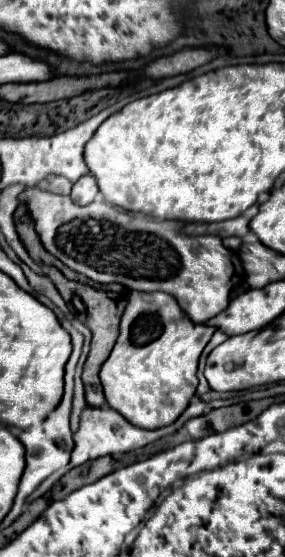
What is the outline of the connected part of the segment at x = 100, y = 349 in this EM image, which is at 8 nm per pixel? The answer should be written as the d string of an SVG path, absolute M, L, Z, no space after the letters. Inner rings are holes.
M50 266L46 268L46 276L54 282L54 286L58 288L60 296L66 300L66 304L72 306L76 318L86 324L92 332L92 348L90 348L90 354L88 354L88 360L84 364L84 372L82 372L82 380L84 380L84 388L86 388L86 402L88 406L104 406L106 404L106 398L104 398L104 392L102 392L102 384L100 384L100 368L102 364L106 362L106 358L110 356L114 344L116 344L116 338L118 338L118 324L120 324L120 316L126 308L126 298L120 294L116 298L110 296L110 292L104 292L104 290L96 290L88 284L80 284L80 282L72 282L68 280L58 268Z

